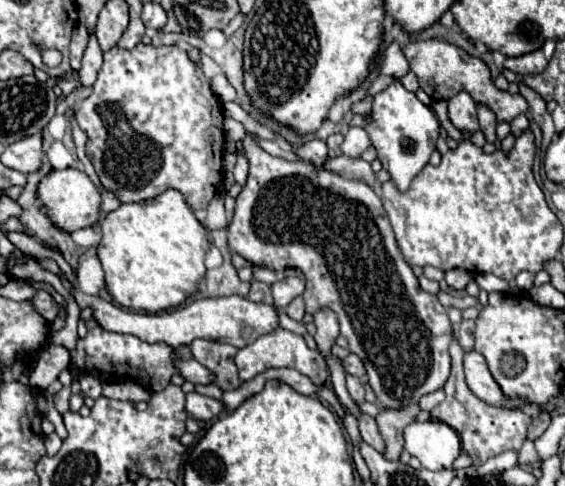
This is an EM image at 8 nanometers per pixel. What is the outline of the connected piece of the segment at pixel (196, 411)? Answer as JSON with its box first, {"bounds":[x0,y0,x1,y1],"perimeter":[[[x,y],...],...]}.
{"bounds":[185,392,223,422],"perimeter":[[[189,392],[185,398],[185,412],[195,418],[195,420],[203,420],[209,422],[215,416],[219,416],[223,410],[223,404],[219,404],[219,400],[197,394],[197,392]]]}

